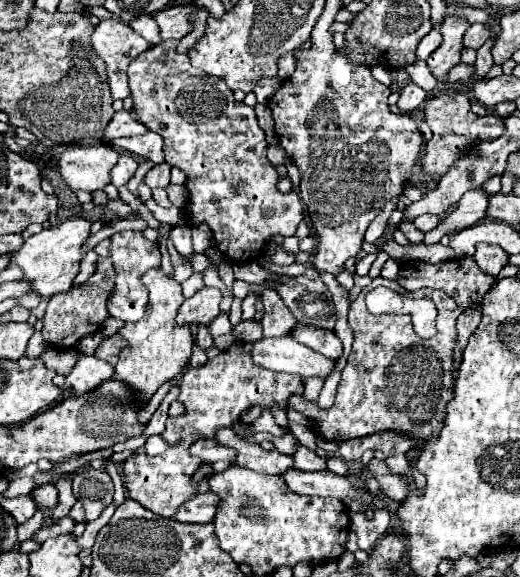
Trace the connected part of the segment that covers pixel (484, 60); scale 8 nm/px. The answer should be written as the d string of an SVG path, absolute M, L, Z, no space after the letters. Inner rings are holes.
M488 40L480 50L478 50L478 58L476 58L476 72L474 72L474 76L476 78L482 78L492 66L494 66L494 62L492 62L492 56L490 56L490 48L492 48L492 44L494 44L494 40Z

